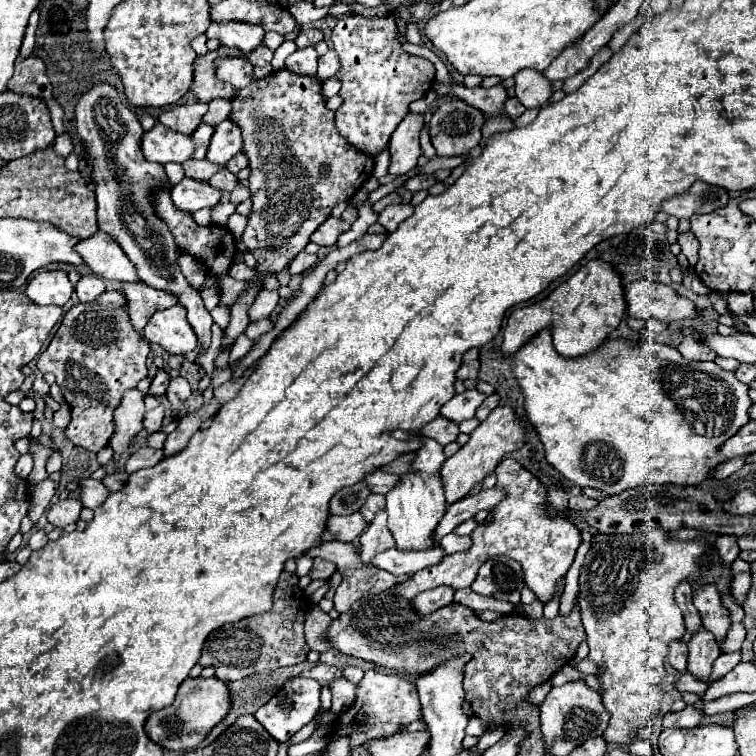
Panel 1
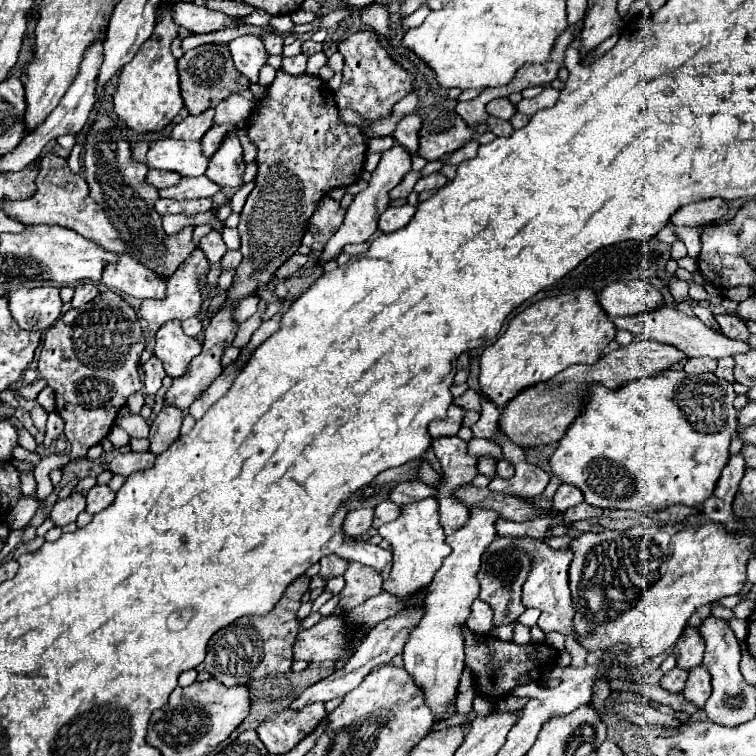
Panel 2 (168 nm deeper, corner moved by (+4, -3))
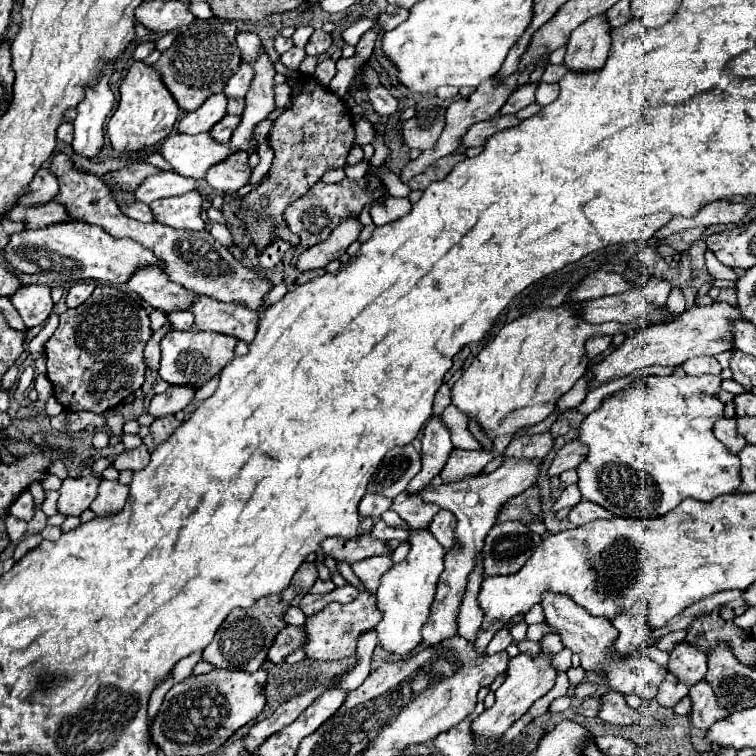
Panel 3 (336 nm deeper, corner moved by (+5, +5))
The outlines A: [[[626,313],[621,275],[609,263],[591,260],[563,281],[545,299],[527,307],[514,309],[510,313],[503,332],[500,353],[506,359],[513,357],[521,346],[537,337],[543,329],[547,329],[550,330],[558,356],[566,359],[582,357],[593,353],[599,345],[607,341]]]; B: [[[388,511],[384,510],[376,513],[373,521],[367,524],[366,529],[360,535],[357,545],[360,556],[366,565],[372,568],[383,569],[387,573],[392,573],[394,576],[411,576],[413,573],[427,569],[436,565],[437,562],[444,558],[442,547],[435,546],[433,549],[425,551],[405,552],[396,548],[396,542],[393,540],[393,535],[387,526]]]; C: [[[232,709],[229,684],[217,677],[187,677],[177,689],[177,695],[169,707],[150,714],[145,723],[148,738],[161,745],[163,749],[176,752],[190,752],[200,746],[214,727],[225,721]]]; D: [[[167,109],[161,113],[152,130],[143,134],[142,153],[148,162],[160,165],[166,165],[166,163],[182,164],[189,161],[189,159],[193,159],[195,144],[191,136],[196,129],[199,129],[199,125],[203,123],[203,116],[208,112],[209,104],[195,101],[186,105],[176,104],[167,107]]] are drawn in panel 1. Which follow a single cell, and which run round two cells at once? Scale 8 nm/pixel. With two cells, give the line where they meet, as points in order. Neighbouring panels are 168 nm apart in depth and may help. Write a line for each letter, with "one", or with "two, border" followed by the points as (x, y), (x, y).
A: one
B: two, border (394, 546), (378, 552), (370, 560), (371, 565)
C: one
D: two, border (157, 122), (167, 128), (190, 136)

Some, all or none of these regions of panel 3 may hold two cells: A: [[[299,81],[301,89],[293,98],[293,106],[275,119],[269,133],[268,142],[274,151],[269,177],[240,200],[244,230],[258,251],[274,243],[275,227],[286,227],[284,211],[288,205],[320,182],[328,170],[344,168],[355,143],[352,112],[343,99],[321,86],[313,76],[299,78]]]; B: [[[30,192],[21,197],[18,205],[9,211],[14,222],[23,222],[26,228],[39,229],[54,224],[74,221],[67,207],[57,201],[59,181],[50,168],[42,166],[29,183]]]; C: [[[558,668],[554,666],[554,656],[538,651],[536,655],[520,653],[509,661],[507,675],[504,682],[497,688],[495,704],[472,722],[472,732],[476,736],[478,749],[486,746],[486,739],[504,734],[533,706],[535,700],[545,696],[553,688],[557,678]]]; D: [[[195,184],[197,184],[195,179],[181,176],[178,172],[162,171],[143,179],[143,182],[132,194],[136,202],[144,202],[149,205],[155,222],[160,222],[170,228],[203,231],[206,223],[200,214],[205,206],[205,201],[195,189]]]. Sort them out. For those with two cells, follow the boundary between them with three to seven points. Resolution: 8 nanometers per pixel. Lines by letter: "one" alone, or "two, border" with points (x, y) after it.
A: one
B: two, border (53, 201), (31, 205), (23, 205), (19, 202)
C: one
D: two, border (194, 189), (180, 195), (154, 199), (148, 204)

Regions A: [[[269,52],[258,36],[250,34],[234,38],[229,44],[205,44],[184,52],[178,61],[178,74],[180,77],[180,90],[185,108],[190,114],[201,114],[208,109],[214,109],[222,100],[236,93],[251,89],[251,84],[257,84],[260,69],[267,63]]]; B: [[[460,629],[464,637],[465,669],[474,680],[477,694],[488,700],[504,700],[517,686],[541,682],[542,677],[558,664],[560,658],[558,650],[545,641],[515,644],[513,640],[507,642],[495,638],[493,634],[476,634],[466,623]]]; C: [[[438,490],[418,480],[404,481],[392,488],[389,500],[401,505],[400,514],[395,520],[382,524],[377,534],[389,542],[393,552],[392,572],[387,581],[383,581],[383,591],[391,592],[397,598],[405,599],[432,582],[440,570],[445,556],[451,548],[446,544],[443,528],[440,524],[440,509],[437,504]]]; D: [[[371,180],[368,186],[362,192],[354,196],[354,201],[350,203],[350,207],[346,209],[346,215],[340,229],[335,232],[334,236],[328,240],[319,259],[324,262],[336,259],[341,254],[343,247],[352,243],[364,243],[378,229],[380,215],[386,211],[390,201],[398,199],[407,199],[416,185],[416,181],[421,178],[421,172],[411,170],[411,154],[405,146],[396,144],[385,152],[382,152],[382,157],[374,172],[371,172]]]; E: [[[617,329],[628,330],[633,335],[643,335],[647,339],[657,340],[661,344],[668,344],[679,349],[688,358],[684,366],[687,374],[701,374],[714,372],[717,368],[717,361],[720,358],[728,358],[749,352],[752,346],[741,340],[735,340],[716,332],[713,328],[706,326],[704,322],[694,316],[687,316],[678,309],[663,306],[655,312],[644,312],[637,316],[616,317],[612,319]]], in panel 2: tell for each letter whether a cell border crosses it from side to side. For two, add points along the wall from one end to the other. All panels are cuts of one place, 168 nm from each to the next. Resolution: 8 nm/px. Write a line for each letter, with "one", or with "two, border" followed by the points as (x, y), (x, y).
A: two, border (227, 44), (233, 65), (251, 83)
B: one
C: two, border (436, 497), (427, 495), (415, 502), (401, 505)
D: two, border (410, 170), (388, 193), (388, 197), (391, 200)
E: two, border (688, 358), (707, 356), (712, 357), (716, 361)

